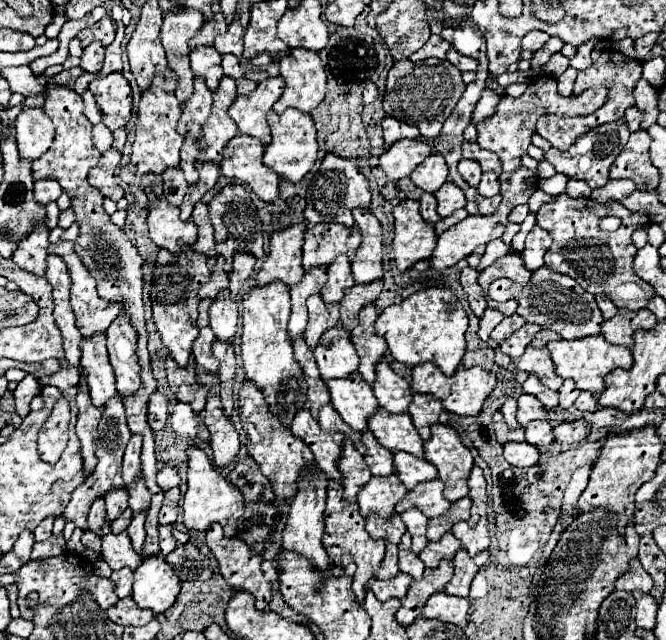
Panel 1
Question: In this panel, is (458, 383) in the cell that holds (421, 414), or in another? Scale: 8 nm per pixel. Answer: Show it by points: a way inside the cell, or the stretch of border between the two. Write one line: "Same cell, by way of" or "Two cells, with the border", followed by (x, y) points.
Two cells, with the border (413, 392), (428, 394), (437, 397), (438, 399), (440, 399), (440, 401), (442, 401), (444, 411)

